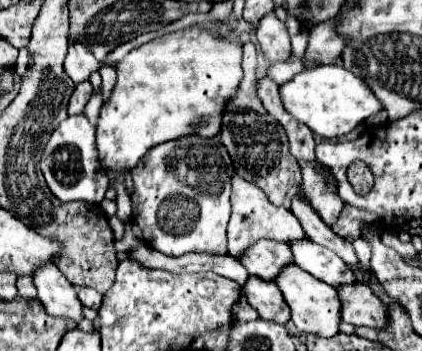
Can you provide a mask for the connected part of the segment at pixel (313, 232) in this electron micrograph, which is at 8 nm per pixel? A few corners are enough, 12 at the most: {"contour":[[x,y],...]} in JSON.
{"contour":[[292,197],[292,213],[306,237],[358,267],[352,245],[336,235],[304,201]]}

